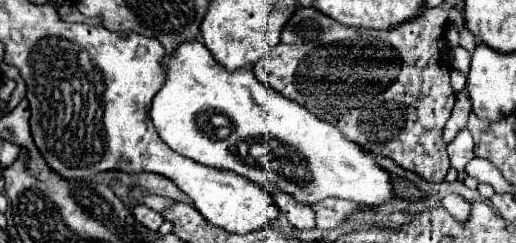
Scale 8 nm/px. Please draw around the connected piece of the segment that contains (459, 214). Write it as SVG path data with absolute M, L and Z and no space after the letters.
M447 194L447 196L443 198L443 208L445 208L457 222L467 222L467 218L469 218L469 214L471 214L471 204L469 204L465 198L457 196L457 194Z

